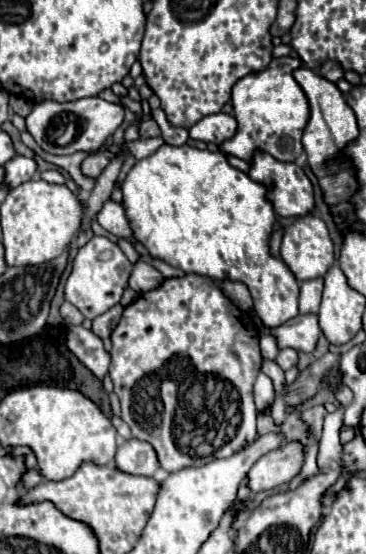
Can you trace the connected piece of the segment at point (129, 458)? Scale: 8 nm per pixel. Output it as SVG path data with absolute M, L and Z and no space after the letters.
M129 439L117 449L115 467L129 475L153 477L155 471L159 469L159 463L157 463L157 455L153 453L153 447L149 443Z

